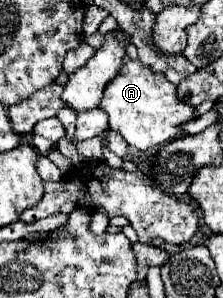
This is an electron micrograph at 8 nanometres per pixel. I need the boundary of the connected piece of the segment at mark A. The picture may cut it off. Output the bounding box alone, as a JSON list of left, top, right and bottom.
[100,56,196,150]

